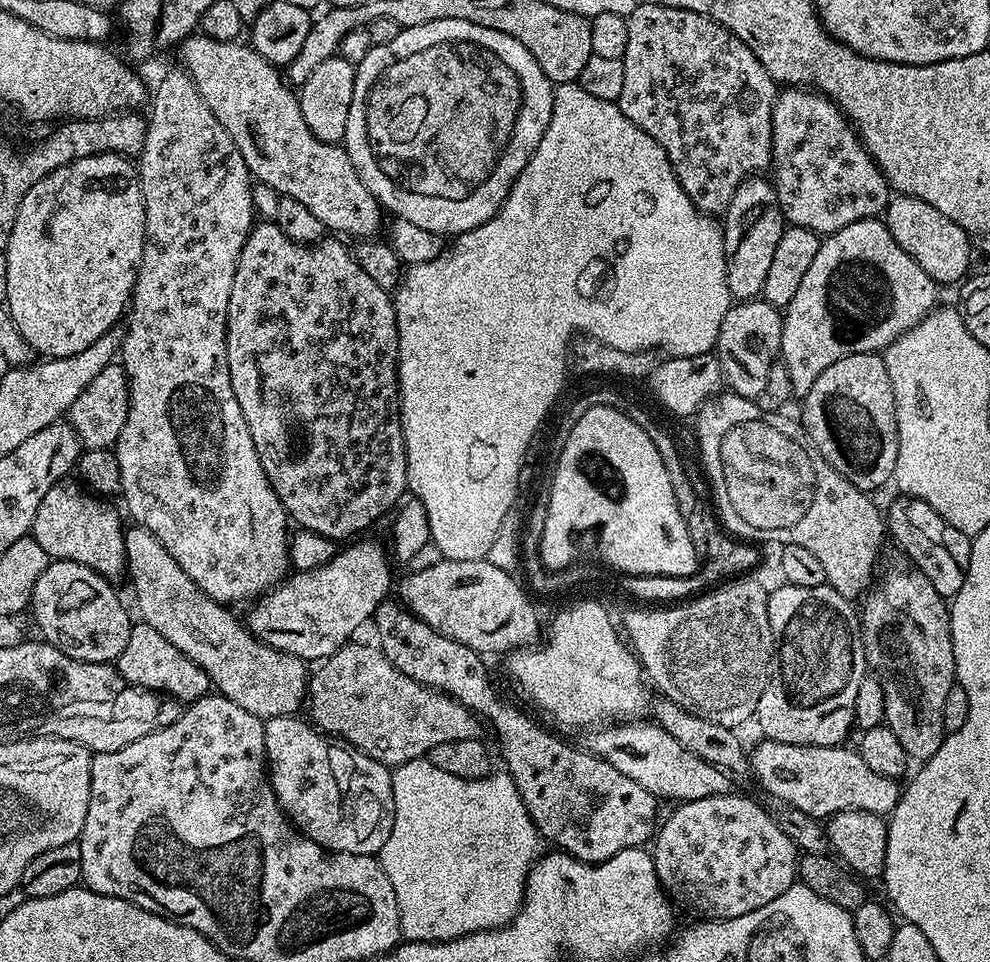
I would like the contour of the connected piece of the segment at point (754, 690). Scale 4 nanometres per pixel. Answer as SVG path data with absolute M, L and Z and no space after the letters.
M745 574L733 578L728 583L728 604L726 604L726 582L703 594L697 594L683 602L671 606L636 606L624 616L623 631L628 631L627 639L634 649L647 679L656 683L660 694L673 700L678 706L697 712L710 722L735 729L756 715L756 707L774 675L774 665L778 660L778 641L772 633L770 614L768 613L768 594L753 579Z

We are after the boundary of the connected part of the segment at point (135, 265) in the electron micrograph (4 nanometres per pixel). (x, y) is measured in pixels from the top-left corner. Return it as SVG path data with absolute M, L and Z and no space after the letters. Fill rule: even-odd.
M94 154L90 158L78 158L42 178L22 198L18 206L18 214L14 218L14 226L10 230L8 246L3 253L6 258L7 267L7 293L6 307L12 316L14 326L26 338L26 342L32 347L33 353L44 358L63 358L73 356L86 346L98 342L102 334L106 334L111 328L117 327L116 320L125 315L132 298L132 288L136 285L136 275L142 262L144 253L144 231L146 230L146 210L142 202L142 186L140 185L140 174L137 165L129 157L110 154Z

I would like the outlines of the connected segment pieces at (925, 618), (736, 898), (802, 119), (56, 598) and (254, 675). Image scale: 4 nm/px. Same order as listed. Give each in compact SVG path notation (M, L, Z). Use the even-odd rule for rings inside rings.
M892 568L878 580L867 589L862 600L864 605L859 605L858 608L864 656L884 692L883 723L890 730L894 730L898 742L902 742L902 750L906 750L906 754L913 761L923 762L936 753L938 746L942 746L946 735L942 722L942 706L946 702L946 694L956 683L950 608L945 597L936 593L930 578L926 578L926 574L922 574L917 568Z
M731 792L685 800L673 808L665 820L663 817L650 851L660 884L677 905L693 908L710 920L729 920L773 901L797 881L800 854L795 843L756 801Z
M800 86L785 87L777 95L772 107L770 172L773 172L771 175L774 177L774 187L785 221L791 227L809 228L817 234L837 232L850 226L850 222L879 217L887 208L890 199L888 179L872 161L871 154L864 148L863 140L857 136L856 129L841 112L836 101Z
M53 559L34 584L30 605L30 613L40 627L39 635L75 660L91 664L115 662L126 650L126 642L130 642L134 620L128 617L127 606L112 586L111 579L104 579L90 566Z
M132 526L124 533L126 576L132 579L136 591L139 619L148 624L162 638L174 642L186 658L190 658L212 680L212 688L219 695L230 698L234 706L250 710L250 714L269 720L275 716L295 716L308 695L310 668L294 654L266 646L243 623L236 621L231 607L211 600L174 562L170 550L150 534L150 530Z

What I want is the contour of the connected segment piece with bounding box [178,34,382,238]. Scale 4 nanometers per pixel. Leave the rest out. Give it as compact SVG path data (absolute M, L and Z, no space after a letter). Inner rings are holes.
M193 34L181 41L178 53L180 52L181 60L179 63L190 74L198 94L202 94L202 102L210 106L210 114L214 114L214 118L222 122L226 134L234 138L234 146L238 146L248 171L257 181L273 187L279 194L302 202L302 206L306 206L306 210L310 210L310 214L314 214L314 218L318 218L318 222L322 222L329 233L345 232L348 236L356 236L355 238L375 237L379 233L376 231L380 228L382 209L374 194L370 194L370 190L366 190L360 181L348 153L339 143L327 144L310 132L310 127L302 116L297 93L290 87L281 69L247 43L240 43Z

